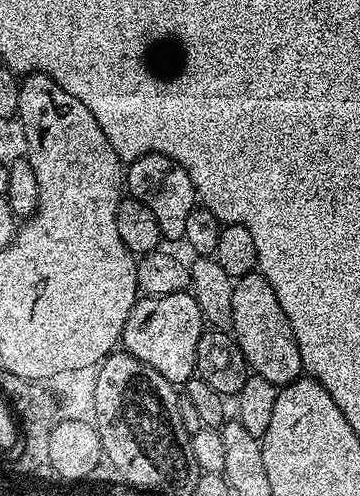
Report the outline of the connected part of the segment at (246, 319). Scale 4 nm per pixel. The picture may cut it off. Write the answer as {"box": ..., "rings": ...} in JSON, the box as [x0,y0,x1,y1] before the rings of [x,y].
{"box":[230,275,303,389],"rings":[[[245,275],[235,282],[232,289],[230,327],[246,366],[253,374],[264,377],[264,381],[272,381],[272,385],[279,389],[303,378],[300,345],[296,345],[296,333],[292,333],[292,325],[288,325],[288,317],[284,317],[284,309],[280,309],[280,301],[276,301],[272,285],[268,285],[262,275]]]}

